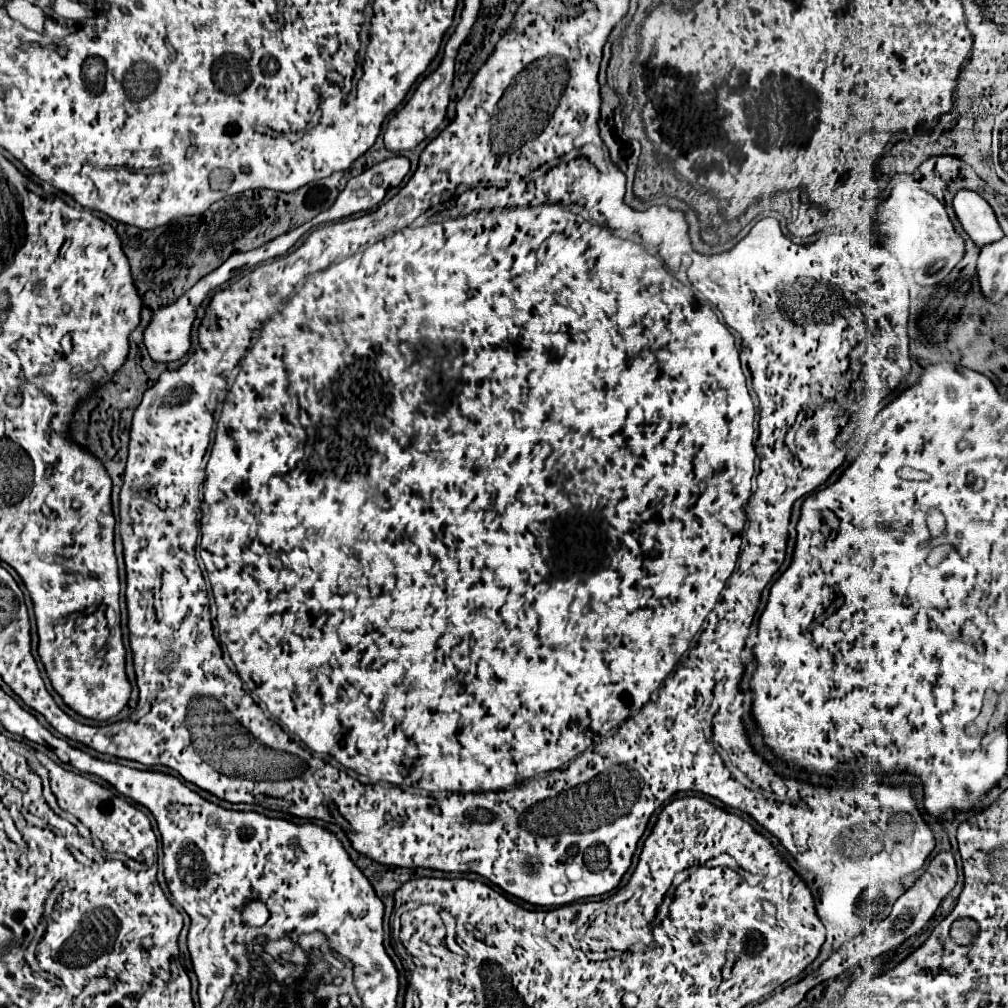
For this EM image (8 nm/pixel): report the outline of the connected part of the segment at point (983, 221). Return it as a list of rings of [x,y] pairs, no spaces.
[[[967,189],[959,191],[953,199],[953,209],[961,227],[977,247],[985,247],[1003,237],[993,209],[979,193]]]

